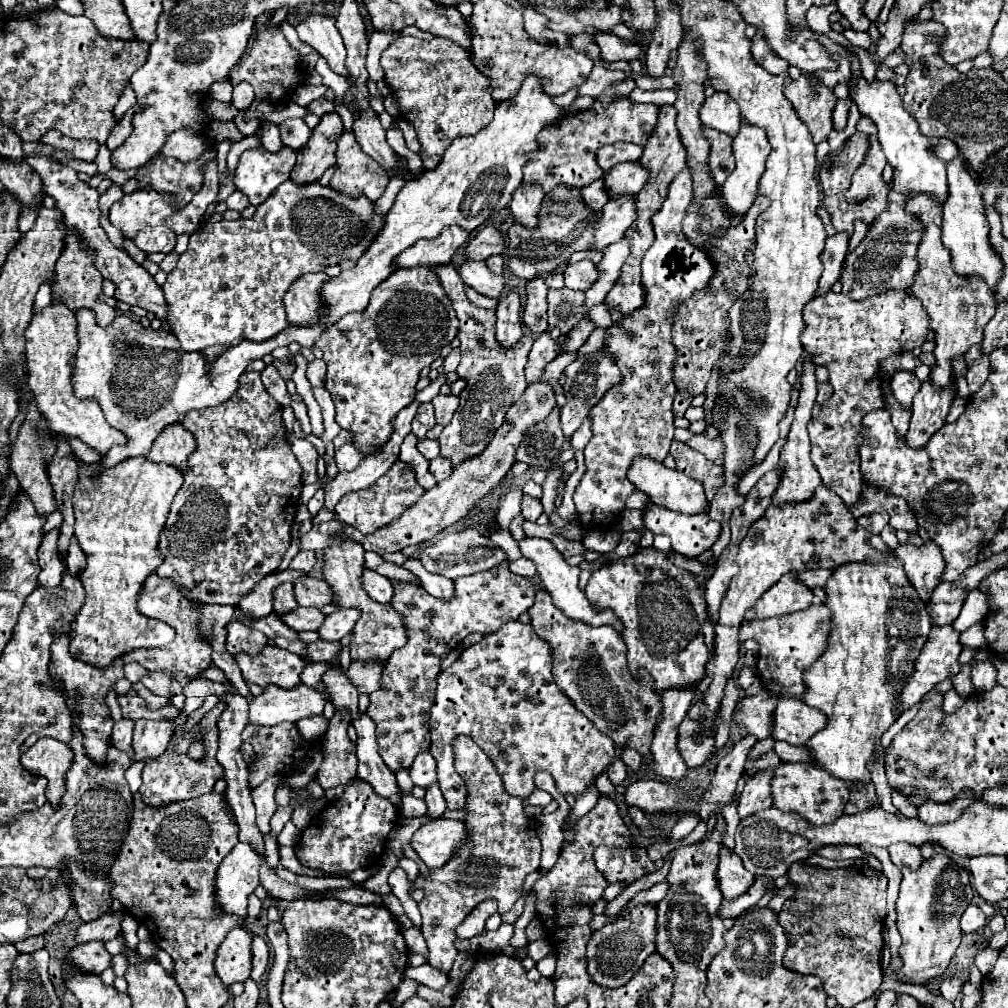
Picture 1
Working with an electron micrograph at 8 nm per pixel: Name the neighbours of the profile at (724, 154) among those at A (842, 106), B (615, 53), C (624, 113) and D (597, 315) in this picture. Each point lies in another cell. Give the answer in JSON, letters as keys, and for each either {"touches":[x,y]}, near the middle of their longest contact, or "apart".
{"A":"apart","B":"apart","C":"apart","D":"apart"}

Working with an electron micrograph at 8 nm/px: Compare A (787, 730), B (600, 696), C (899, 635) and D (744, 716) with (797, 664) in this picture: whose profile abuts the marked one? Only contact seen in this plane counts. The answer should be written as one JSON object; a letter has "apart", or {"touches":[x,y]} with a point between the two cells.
{"A":{"touches":[791,697]},"B":"apart","C":{"touches":[822,652]},"D":{"touches":[772,692]}}

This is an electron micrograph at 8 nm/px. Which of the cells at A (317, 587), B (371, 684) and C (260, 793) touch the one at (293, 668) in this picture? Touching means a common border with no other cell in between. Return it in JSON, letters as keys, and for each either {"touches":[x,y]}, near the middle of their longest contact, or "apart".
{"A":"apart","B":"apart","C":"apart"}

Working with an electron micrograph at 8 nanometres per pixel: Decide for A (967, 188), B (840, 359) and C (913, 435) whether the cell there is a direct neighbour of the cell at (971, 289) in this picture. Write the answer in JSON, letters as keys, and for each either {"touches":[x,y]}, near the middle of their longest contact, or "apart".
{"A":{"touches":[950,255]},"B":{"touches":[922,309]},"C":{"touches":[940,385]}}

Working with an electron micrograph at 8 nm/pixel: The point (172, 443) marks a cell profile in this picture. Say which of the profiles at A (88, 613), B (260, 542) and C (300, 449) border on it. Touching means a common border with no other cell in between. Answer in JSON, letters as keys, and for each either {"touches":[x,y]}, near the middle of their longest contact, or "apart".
{"A":{"touches":[163,462]},"B":{"touches":[194,439]},"C":"apart"}

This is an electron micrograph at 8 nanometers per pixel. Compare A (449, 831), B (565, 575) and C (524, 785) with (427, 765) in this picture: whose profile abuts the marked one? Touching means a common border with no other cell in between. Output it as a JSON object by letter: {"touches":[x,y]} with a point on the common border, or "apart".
{"A":"apart","B":"apart","C":{"touches":[435,765]}}

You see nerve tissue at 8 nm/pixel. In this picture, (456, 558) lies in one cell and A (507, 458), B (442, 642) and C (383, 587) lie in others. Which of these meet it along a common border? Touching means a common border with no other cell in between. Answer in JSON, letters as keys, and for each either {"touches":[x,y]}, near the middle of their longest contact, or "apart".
{"A":{"touches":[434,538]},"B":{"touches":[480,572]},"C":"apart"}

